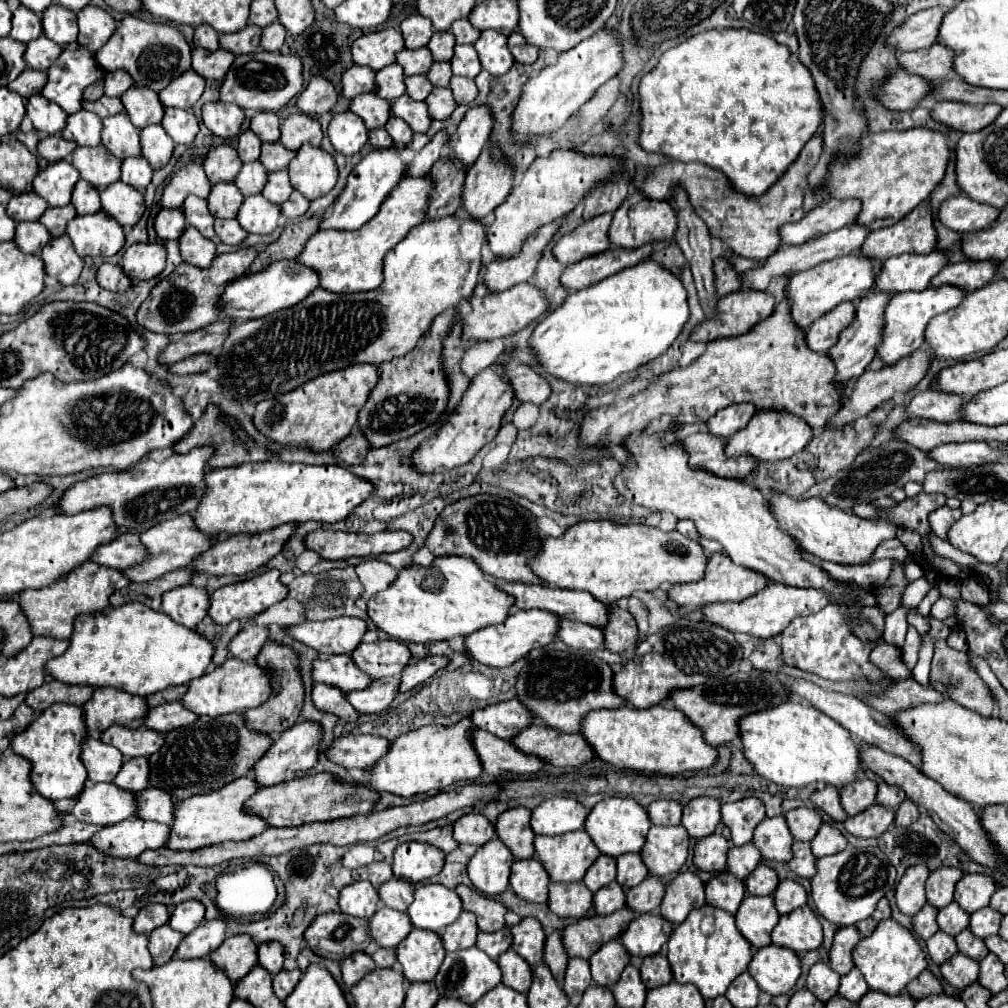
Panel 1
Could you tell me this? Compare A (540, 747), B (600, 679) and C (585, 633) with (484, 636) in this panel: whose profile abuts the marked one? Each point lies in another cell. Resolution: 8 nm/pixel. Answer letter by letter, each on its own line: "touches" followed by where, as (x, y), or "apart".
A: apart
B: touches (535, 649)
C: touches (557, 628)

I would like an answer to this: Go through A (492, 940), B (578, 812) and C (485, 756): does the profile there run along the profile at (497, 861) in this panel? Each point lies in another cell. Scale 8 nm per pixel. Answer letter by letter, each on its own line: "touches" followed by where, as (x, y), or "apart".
A: apart
B: apart
C: apart

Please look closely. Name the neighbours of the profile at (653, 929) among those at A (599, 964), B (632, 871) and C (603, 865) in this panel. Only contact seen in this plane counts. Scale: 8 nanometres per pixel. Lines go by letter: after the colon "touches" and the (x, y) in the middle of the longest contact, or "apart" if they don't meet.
A: touches (624, 946)
B: apart
C: apart

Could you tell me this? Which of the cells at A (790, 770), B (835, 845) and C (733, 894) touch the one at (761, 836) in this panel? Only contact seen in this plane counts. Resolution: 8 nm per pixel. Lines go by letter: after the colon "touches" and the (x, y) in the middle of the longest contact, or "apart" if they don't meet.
A: apart
B: apart
C: apart

